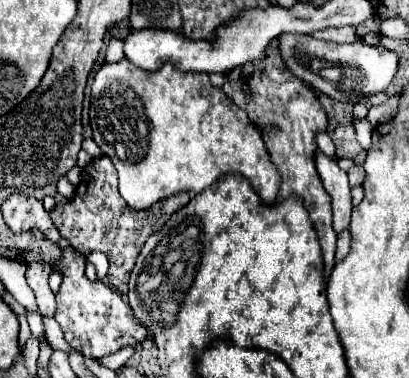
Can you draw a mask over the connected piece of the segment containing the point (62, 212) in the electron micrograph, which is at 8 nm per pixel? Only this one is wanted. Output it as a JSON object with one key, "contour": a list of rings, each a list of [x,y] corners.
{"contour":[[[102,155],[94,159],[86,169],[82,169],[80,185],[76,187],[76,195],[62,205],[56,205],[56,209],[50,213],[54,225],[58,227],[60,235],[70,241],[70,245],[80,251],[104,251],[110,269],[108,269],[108,279],[110,283],[120,291],[128,291],[128,277],[130,271],[136,263],[136,255],[140,253],[142,245],[146,239],[156,233],[178,209],[182,209],[190,201],[188,193],[174,195],[172,199],[162,199],[160,203],[154,203],[150,209],[144,211],[134,211],[130,209],[124,199],[118,193],[118,173],[112,167],[112,161]]]}

